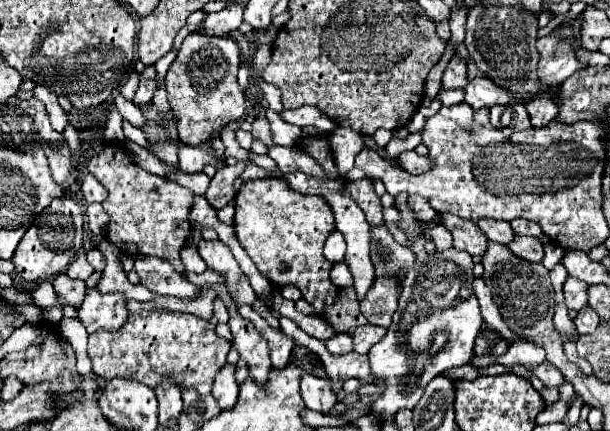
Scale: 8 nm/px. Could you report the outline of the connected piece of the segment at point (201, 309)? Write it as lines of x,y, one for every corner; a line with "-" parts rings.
221,283
209,285
209,287
201,289
199,297
195,297
195,299
159,297
159,299
153,299
149,303
143,303
143,307
145,307
145,311
151,311
151,309
169,309
169,311
179,311
179,313
191,313
191,315
197,315
201,319
211,319
213,317
213,299
215,297
220,297
223,301
226,301
226,305
230,307
228,309
230,317
238,314
231,295
225,291
225,285
221,285

